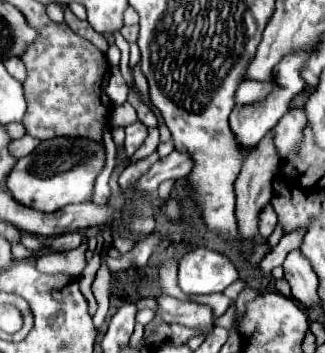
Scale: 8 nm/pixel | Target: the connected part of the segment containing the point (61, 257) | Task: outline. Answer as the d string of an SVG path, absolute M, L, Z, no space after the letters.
M83 238L79 248L73 248L73 250L67 250L67 252L59 252L59 254L53 254L53 256L39 256L35 260L35 264L45 274L69 272L69 274L81 276L81 272L87 266L85 250L87 250L87 238Z

